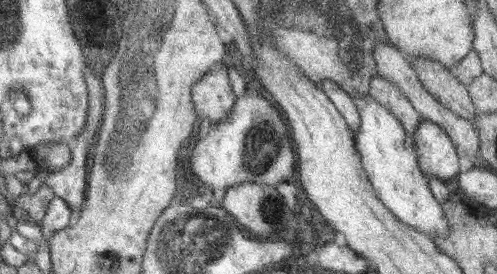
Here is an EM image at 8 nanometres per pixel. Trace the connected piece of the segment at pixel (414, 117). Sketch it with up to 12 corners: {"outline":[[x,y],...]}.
{"outline":[[381,76],[369,96],[387,106],[409,134],[419,130],[425,116],[409,96]]}

